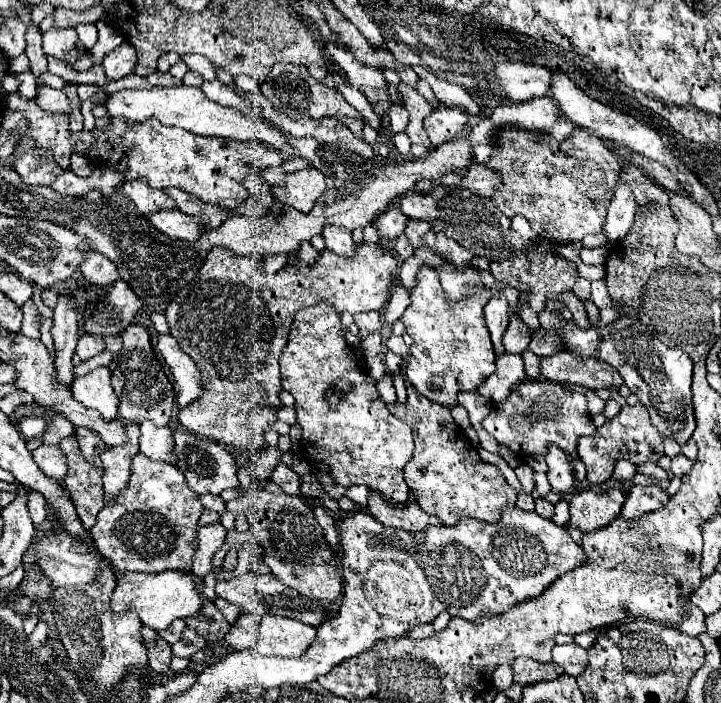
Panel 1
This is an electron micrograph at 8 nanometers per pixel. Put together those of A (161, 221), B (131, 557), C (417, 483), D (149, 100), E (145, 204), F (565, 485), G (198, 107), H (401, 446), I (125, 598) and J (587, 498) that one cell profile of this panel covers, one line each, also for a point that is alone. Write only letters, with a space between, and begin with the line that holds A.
A
B
C
D G
E
F
H
I
J

